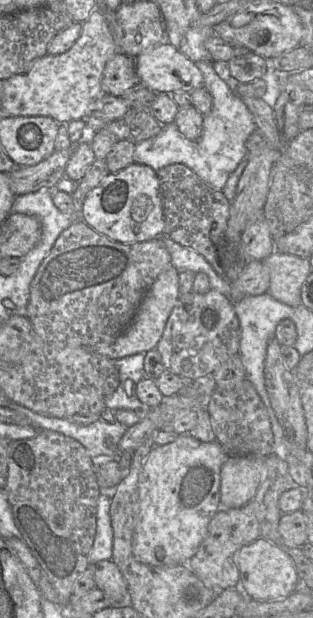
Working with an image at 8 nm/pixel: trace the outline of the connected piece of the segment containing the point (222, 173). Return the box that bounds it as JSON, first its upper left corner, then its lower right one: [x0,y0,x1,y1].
[134,61,257,190]

